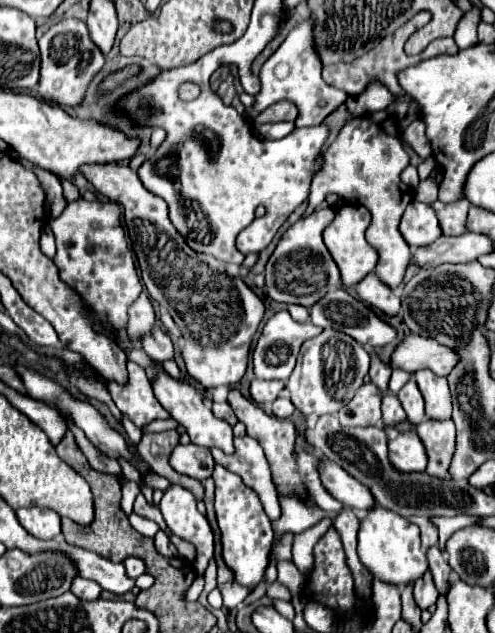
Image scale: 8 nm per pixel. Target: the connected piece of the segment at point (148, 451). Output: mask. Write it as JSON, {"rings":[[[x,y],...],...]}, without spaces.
{"rings":[[[171,429],[163,433],[144,434],[136,447],[152,470],[167,478],[171,484],[179,484],[189,489],[196,500],[201,500],[204,498],[204,487],[201,482],[179,474],[169,464],[169,455],[177,445],[179,445],[179,431]]]}

